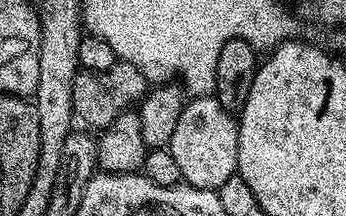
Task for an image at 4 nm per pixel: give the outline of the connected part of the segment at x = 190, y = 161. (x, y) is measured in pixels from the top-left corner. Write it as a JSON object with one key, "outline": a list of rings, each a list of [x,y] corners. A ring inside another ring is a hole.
{"outline":[[[191,98],[180,113],[180,121],[176,121],[168,150],[172,157],[176,157],[183,183],[217,191],[238,170],[238,120],[231,112],[225,111],[216,98]]]}

